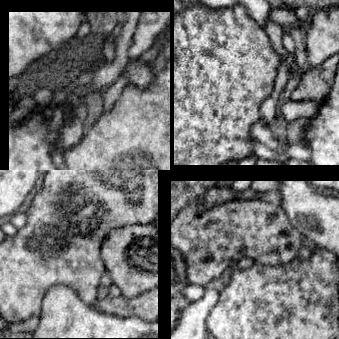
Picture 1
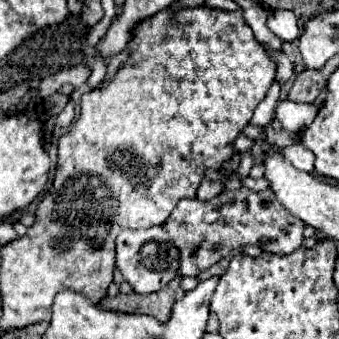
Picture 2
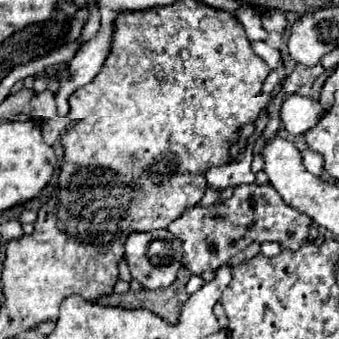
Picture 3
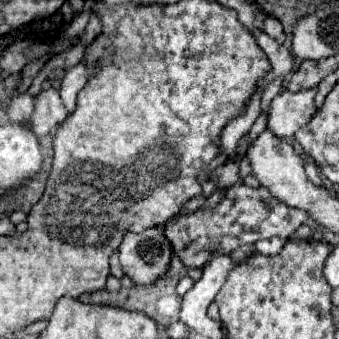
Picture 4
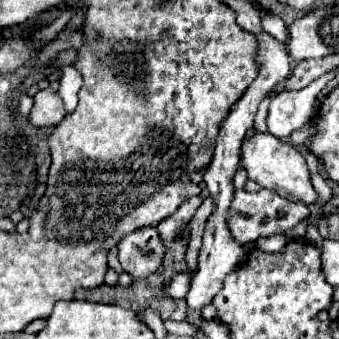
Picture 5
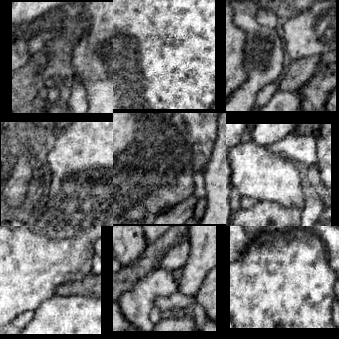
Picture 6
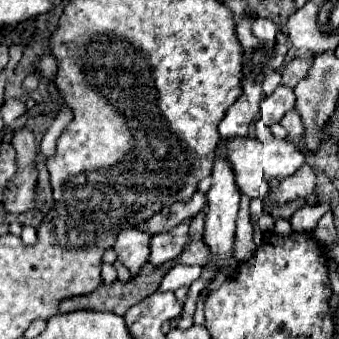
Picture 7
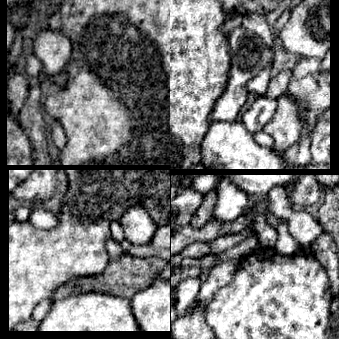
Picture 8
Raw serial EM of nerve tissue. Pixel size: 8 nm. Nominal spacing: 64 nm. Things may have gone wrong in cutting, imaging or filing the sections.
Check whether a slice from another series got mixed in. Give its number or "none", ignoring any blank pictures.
none

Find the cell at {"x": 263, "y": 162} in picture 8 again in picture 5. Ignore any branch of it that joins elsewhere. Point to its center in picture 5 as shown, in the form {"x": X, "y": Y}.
{"x": 276, "y": 166}

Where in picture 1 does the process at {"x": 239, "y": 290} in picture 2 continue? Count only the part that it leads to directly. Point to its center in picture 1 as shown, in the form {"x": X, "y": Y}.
{"x": 279, "y": 325}

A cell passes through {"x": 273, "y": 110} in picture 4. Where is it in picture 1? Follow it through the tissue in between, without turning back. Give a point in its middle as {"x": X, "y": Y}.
{"x": 294, "y": 111}

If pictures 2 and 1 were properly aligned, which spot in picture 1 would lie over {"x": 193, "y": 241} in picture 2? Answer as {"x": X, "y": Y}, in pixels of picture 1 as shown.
{"x": 194, "y": 252}

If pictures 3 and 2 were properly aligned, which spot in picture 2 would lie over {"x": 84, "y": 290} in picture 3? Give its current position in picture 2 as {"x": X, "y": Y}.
{"x": 77, "y": 290}

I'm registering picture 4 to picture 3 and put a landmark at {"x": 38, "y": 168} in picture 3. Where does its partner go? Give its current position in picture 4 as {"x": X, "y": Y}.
{"x": 31, "y": 168}

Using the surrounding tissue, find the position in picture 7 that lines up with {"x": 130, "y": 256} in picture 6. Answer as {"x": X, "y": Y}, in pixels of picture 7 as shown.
{"x": 140, "y": 273}

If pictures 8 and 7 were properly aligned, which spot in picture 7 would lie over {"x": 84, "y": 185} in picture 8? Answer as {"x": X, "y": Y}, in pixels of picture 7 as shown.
{"x": 75, "y": 203}

